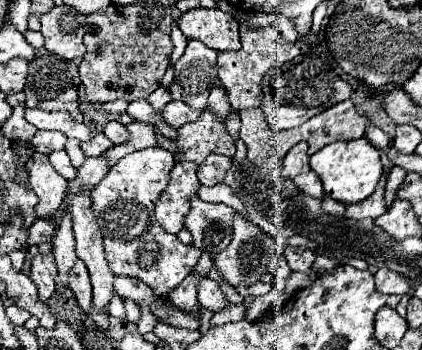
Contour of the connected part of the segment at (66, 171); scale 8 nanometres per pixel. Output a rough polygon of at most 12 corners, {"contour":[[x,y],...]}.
{"contour":[[64,151],[50,153],[50,163],[68,181],[76,167]]}

